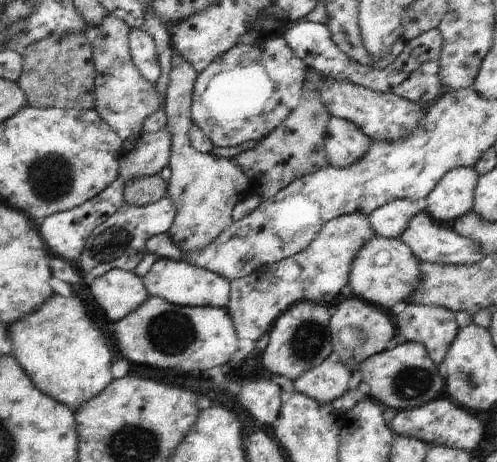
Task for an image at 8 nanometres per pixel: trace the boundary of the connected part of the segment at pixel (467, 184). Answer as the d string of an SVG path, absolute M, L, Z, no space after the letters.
M474 167L449 170L427 196L428 206L424 211L432 220L450 226L472 211L478 178Z

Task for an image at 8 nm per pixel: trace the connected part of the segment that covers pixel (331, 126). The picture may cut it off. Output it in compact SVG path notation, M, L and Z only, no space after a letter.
M332 117L328 120L324 134L324 152L328 164L338 168L348 168L368 154L370 138L353 122Z

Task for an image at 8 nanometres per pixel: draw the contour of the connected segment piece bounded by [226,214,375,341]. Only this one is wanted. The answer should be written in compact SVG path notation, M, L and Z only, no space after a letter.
M342 215L326 222L303 251L280 262L262 265L244 278L229 281L226 309L233 320L238 340L258 341L271 330L276 318L296 302L312 301L334 306L342 298L342 288L348 285L348 274L356 252L374 235L367 215Z

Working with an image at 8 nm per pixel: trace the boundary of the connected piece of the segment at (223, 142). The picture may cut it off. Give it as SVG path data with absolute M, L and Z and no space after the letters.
M282 36L261 46L234 45L197 73L190 118L214 147L258 142L279 127L302 102L308 66L292 52Z

